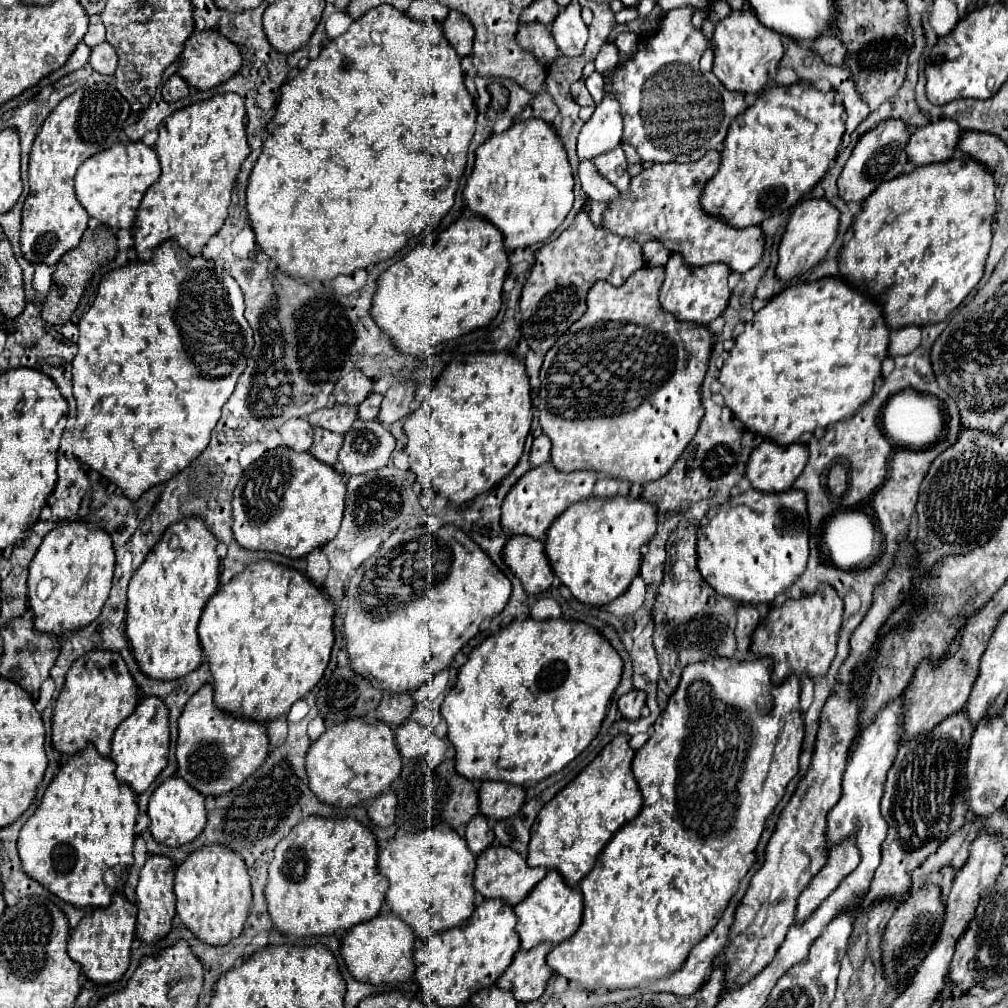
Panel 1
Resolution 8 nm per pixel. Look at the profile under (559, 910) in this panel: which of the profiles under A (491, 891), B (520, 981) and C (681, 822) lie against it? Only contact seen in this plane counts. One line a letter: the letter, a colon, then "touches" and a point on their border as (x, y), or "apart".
A: touches (532, 890)
B: touches (537, 945)
C: touches (580, 922)

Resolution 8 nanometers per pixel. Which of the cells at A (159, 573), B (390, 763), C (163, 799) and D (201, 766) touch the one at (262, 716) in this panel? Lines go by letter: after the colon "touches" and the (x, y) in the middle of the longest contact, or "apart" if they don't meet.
A: touches (199, 621)
B: apart
C: apart
D: touches (229, 713)

